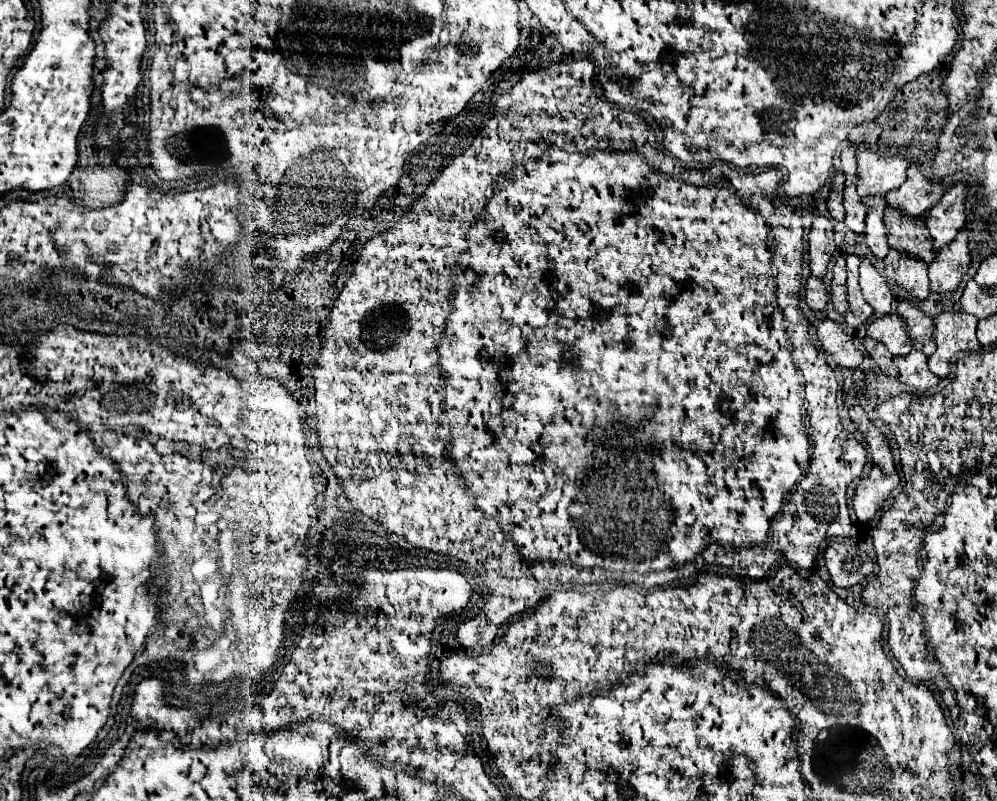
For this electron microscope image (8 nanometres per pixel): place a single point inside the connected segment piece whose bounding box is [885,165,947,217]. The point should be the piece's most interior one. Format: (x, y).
(917, 195)

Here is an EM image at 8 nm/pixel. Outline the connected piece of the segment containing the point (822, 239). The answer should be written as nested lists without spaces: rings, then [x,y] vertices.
[[[817,217],[809,231],[809,269],[813,277],[823,279],[827,273],[827,263],[835,253],[833,229],[827,217]]]

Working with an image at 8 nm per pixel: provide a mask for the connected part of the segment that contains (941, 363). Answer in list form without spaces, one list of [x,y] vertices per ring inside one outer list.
[[[941,313],[933,319],[933,325],[937,351],[929,357],[929,369],[939,379],[945,379],[957,355],[971,353],[981,347],[975,335],[977,319],[965,313]]]

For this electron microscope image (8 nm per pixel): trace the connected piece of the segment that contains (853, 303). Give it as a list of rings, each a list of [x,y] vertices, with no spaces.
[[[847,255],[847,313],[845,313],[845,325],[849,329],[859,327],[861,323],[869,321],[873,315],[873,309],[863,301],[861,289],[859,289],[859,265],[861,257],[857,255]]]

